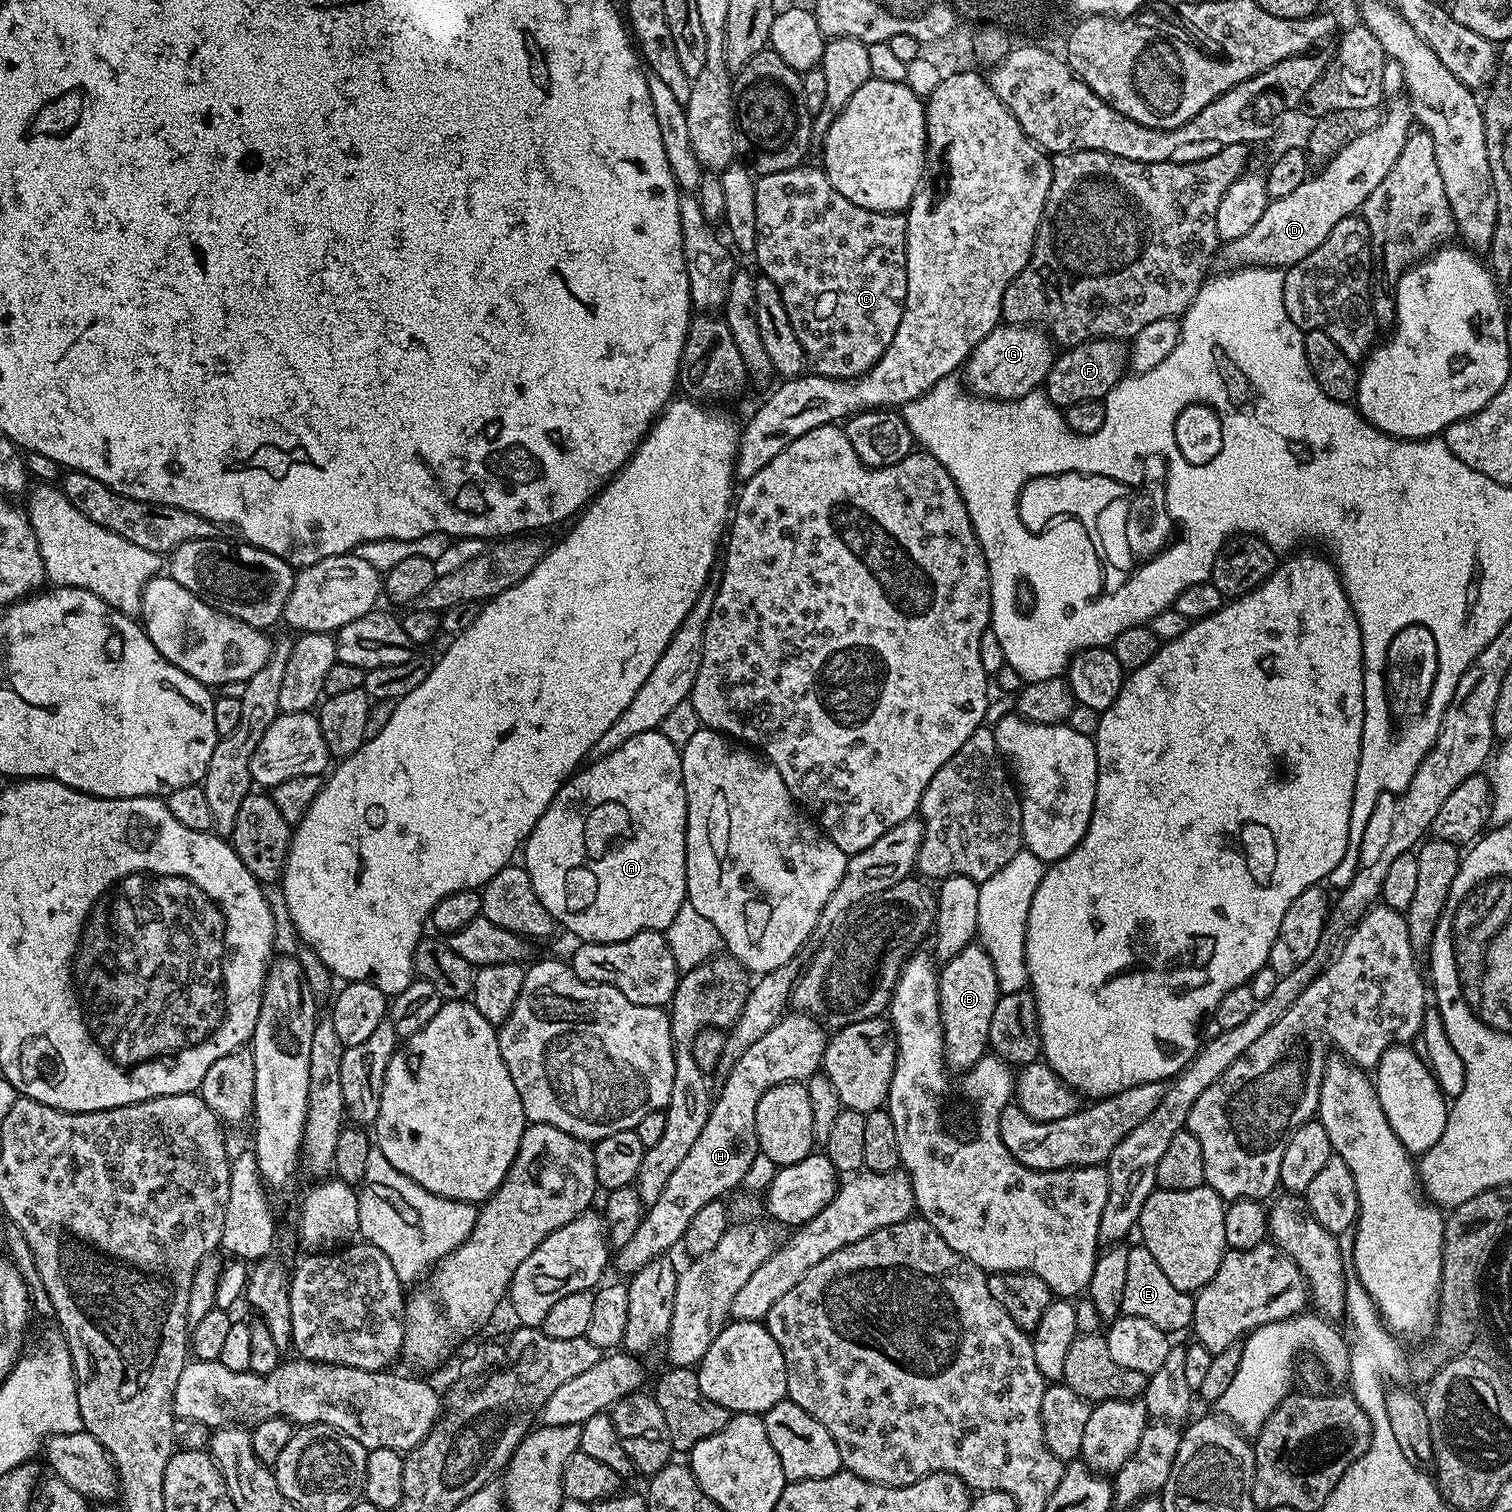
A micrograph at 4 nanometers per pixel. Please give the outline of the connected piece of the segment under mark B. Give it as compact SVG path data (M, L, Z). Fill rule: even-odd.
M979 943L968 944L954 958L943 961L938 972L938 998L944 1027L944 1058L949 1069L972 1068L989 1051L990 1020L1001 995L994 962L990 962L990 954Z

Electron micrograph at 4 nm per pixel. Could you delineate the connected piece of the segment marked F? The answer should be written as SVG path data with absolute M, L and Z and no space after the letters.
M1087 340L1084 344L1064 348L1061 353L1053 359L1050 374L1042 385L1049 402L1061 410L1074 402L1103 401L1105 394L1124 379L1129 367L1129 349L1119 340Z

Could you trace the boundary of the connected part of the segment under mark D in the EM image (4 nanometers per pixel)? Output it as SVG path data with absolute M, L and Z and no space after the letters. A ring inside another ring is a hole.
M1407 99L1392 100L1388 104L1388 109L1384 112L1384 117L1380 121L1365 127L1363 131L1355 133L1340 148L1334 156L1331 157L1323 166L1317 176L1309 175L1300 186L1295 187L1294 192L1285 197L1269 199L1268 205L1262 212L1261 218L1251 227L1250 232L1242 238L1235 238L1233 241L1225 243L1219 249L1219 259L1224 259L1228 266L1255 266L1257 268L1278 268L1287 270L1293 268L1306 254L1314 254L1322 242L1326 242L1326 234L1342 222L1342 218L1355 216L1363 209L1366 198L1374 194L1374 186L1390 174L1394 162L1398 162L1398 154L1406 146L1410 135L1410 129L1413 127L1412 109L1408 107Z

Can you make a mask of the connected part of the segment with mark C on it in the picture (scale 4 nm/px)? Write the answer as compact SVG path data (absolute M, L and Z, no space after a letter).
M801 166L791 168L778 174L766 174L755 181L755 209L757 211L757 244L754 260L760 263L759 271L778 286L782 294L782 302L786 306L786 314L790 318L790 326L794 326L794 334L798 334L798 342L802 342L802 350L806 364L817 376L834 378L835 380L853 380L856 376L868 372L882 358L886 346L894 342L894 334L898 330L898 322L902 322L904 303L906 302L906 230L908 221L898 212L875 212L862 206L854 206L850 198L842 198L834 186L830 186L828 175L819 167Z

